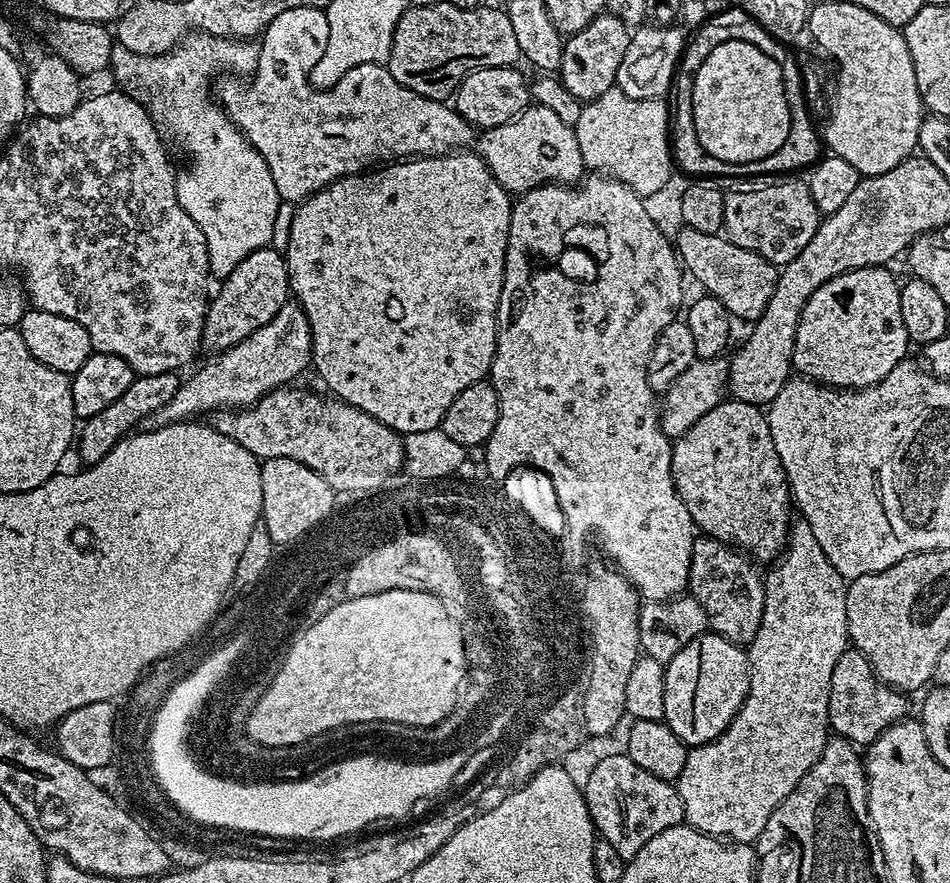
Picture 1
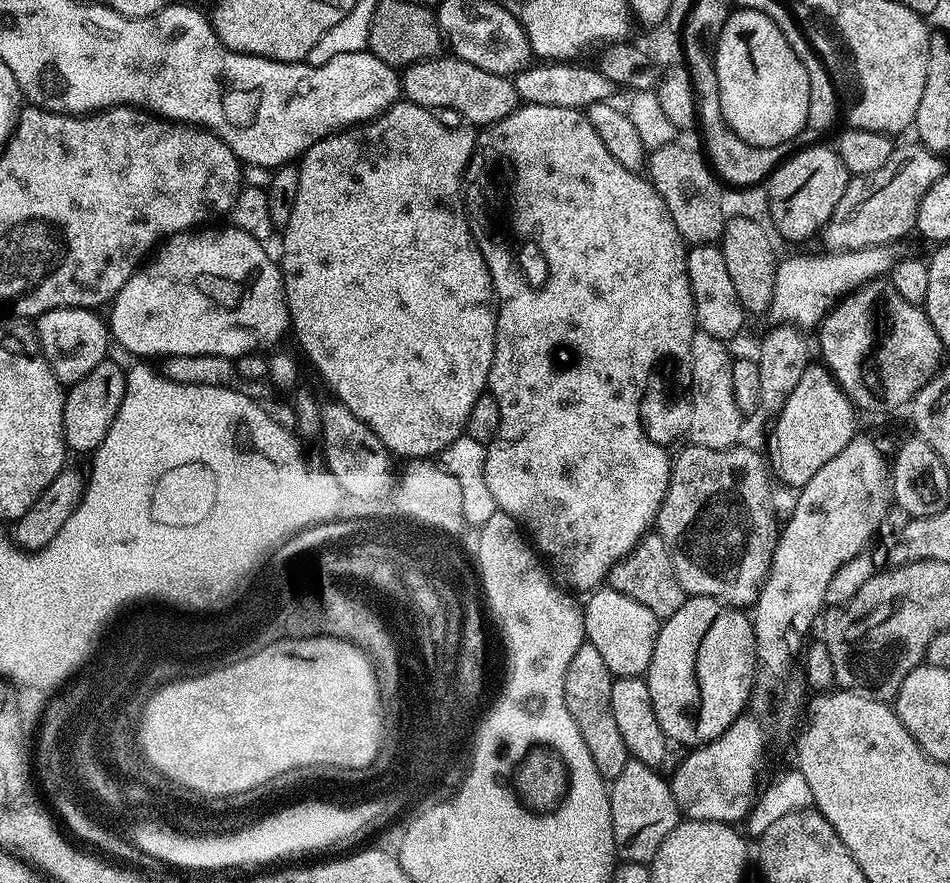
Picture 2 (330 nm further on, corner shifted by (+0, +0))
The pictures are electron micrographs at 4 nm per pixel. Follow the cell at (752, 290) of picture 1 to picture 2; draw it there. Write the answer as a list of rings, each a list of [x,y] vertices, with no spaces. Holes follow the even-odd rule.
[[[680,130],[666,146],[651,149],[646,160],[646,176],[658,190],[658,194],[666,202],[666,210],[670,210],[670,218],[674,218],[674,226],[678,226],[678,234],[685,245],[716,244],[724,235],[724,192],[721,181],[712,171],[703,151],[699,131]]]

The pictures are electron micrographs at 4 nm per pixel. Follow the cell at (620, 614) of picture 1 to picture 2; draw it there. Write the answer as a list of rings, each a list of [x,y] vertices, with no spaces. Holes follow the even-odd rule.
[[[587,642],[580,647],[578,654],[574,654],[574,658],[570,658],[570,666],[566,666],[566,710],[570,710],[570,718],[574,718],[574,726],[578,726],[578,734],[582,734],[586,750],[590,750],[590,758],[594,760],[598,774],[606,782],[616,780],[630,758],[626,742],[622,742],[622,733],[614,723],[614,710],[610,710],[613,679],[606,662],[602,662],[602,654],[598,654],[598,650],[594,650],[594,646]]]

